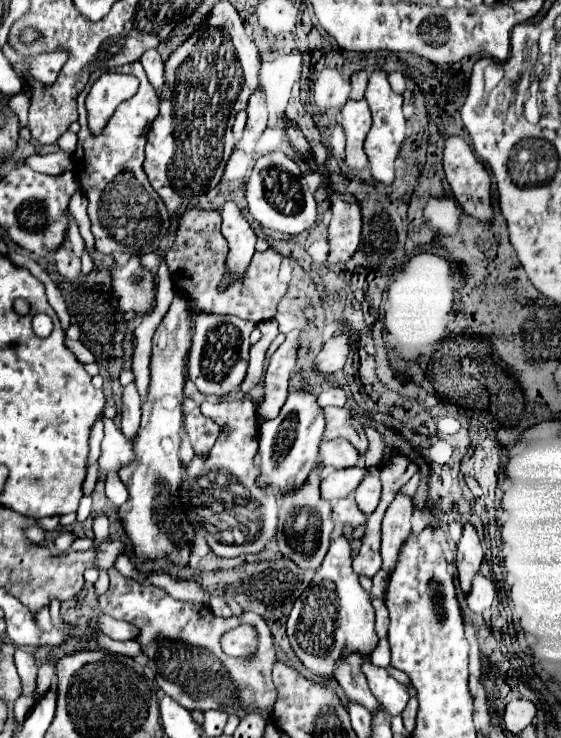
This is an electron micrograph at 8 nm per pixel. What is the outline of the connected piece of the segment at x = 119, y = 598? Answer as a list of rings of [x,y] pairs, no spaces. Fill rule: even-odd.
[[[110,568],[108,574],[110,588],[100,596],[100,608],[104,614],[126,620],[140,628],[136,640],[150,658],[158,686],[172,700],[188,710],[206,712],[210,708],[222,708],[228,714],[236,712],[238,716],[244,716],[252,708],[260,708],[264,718],[270,718],[270,710],[276,700],[276,690],[272,684],[276,654],[270,628],[258,614],[244,612],[242,618],[218,618],[204,604],[174,600],[166,590],[126,578],[116,572],[116,568]],[[238,624],[250,624],[258,634],[258,648],[250,658],[228,658],[228,654],[222,652],[222,634],[230,632]]]

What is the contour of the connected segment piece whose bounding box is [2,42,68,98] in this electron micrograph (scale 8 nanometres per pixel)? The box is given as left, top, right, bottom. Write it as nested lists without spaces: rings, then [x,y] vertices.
[[[6,42],[2,46],[2,52],[10,60],[14,72],[18,72],[22,80],[22,94],[26,94],[28,98],[32,98],[32,92],[34,92],[32,82],[38,82],[42,88],[48,88],[56,80],[64,62],[68,60],[66,48],[58,48],[54,52],[44,52],[36,56],[22,56]]]

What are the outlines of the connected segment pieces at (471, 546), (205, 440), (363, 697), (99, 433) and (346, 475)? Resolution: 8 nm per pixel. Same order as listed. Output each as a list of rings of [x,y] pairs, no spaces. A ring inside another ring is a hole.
[[[470,522],[464,526],[464,532],[462,532],[462,538],[456,546],[456,552],[458,552],[456,554],[456,568],[458,568],[460,588],[464,592],[468,592],[472,586],[472,576],[478,572],[482,556],[484,556],[478,532]]]
[[[194,408],[186,416],[186,432],[196,456],[208,456],[218,438],[218,424],[206,418],[200,408]]]
[[[350,652],[348,656],[340,658],[340,664],[336,664],[336,680],[350,700],[364,704],[368,710],[376,710],[378,700],[372,696],[366,676],[360,670],[362,662],[362,656],[356,652]]]
[[[96,422],[96,424],[92,426],[92,432],[90,432],[90,462],[98,460],[98,456],[100,456],[102,436],[104,436],[104,426],[102,426],[100,422]]]
[[[352,466],[352,468],[342,468],[342,470],[334,470],[330,472],[324,480],[322,480],[322,496],[326,500],[338,500],[338,498],[346,498],[352,492],[356,492],[360,480],[364,480],[366,476],[366,466]]]

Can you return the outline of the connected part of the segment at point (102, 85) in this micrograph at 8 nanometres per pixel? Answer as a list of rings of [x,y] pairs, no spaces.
[[[106,72],[102,74],[88,98],[86,98],[86,110],[88,110],[88,126],[94,136],[98,136],[108,120],[112,118],[112,112],[128,98],[134,96],[138,90],[138,80],[132,74],[118,74],[118,72]]]

